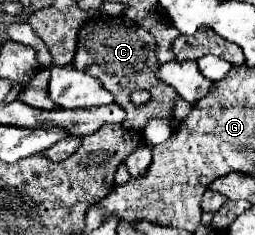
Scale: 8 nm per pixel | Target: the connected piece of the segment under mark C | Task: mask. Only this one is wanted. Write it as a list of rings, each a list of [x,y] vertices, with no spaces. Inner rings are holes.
[[[95,16],[91,20],[83,22],[83,28],[79,28],[79,40],[77,40],[77,52],[73,60],[73,68],[79,68],[79,72],[89,72],[89,76],[95,76],[115,98],[115,102],[121,104],[127,112],[127,120],[123,120],[123,128],[143,130],[143,124],[151,120],[151,116],[161,118],[173,118],[175,100],[179,94],[175,88],[163,84],[155,72],[159,70],[157,52],[155,52],[155,38],[145,30],[139,28],[133,20],[115,16]],[[135,88],[143,88],[151,94],[151,100],[143,106],[135,106],[131,102],[131,92]]]

